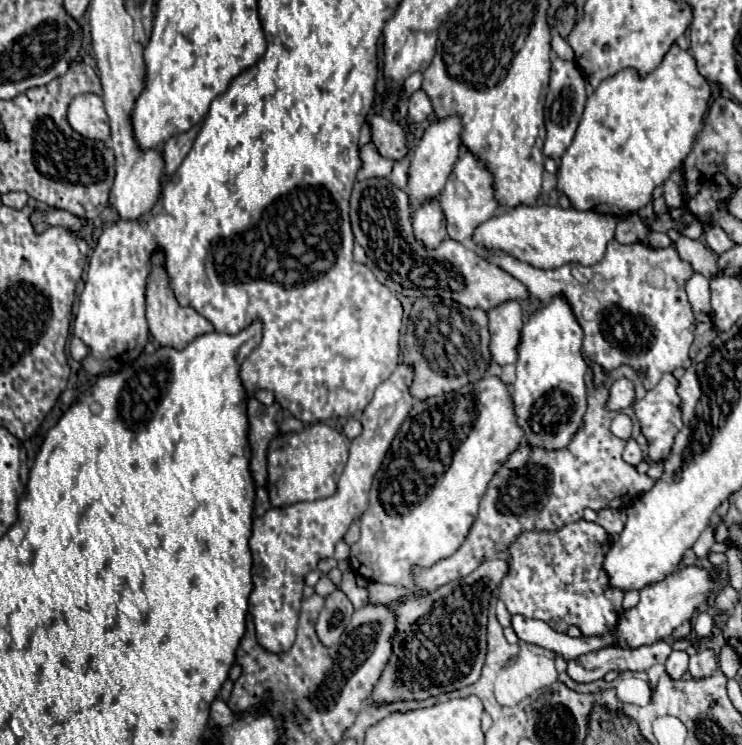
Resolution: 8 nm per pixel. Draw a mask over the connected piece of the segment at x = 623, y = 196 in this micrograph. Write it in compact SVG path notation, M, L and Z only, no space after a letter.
M674 45L666 53L664 61L644 79L640 79L632 69L624 69L614 77L604 79L588 97L576 137L560 159L556 189L570 199L574 209L580 211L594 209L614 217L636 213L638 209L648 205L648 201L652 199L652 191L662 185L690 153L698 131L702 131L702 123L708 111L708 99L708 81L698 73L696 63L688 55L688 51L682 51L678 45Z

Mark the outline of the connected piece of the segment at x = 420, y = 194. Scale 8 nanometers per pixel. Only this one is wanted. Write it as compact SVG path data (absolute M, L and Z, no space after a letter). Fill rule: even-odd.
M448 117L444 121L430 123L426 127L418 147L412 153L410 171L408 171L408 197L410 197L412 209L438 197L440 191L444 189L446 179L452 173L452 167L460 155L460 129L462 129L462 125L460 125L458 117Z

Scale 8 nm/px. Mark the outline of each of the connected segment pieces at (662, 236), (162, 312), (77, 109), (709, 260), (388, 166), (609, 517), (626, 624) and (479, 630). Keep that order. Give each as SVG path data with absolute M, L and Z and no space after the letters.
M650 231L647 237L647 243L655 248L665 248L671 246L672 241L665 233Z
M162 255L152 257L152 271L150 271L150 279L148 279L148 299L146 299L146 303L148 303L146 305L146 317L148 317L150 333L160 347L182 349L190 341L194 341L196 337L214 331L212 323L208 319L204 319L202 315L198 315L192 307L180 307L178 305L178 301L174 299L174 293L168 285L168 277L166 277L166 271L164 271L164 265L162 265Z
M82 93L70 103L68 123L76 133L84 135L86 139L108 141L110 137L108 115L104 111L104 103L94 93Z
M680 237L676 241L678 255L688 261L696 273L704 275L706 279L714 279L718 275L718 257L700 241L692 241L688 237Z
M372 143L364 145L360 149L360 159L362 159L362 169L358 171L358 179L368 179L368 177L388 177L392 171L394 161L382 157Z
M600 509L596 523L602 525L608 535L618 535L618 533L624 529L624 523L626 523L626 511Z
M686 567L678 573L672 573L668 579L664 579L664 583L656 583L656 587L644 587L644 591L640 591L640 603L634 609L624 611L624 615L620 617L614 629L612 645L622 649L638 649L642 645L652 645L656 641L670 637L672 631L680 627L684 621L692 619L696 607L706 601L714 585L712 577L716 577L714 571L706 571L700 567Z
M506 559L484 561L464 579L446 583L430 593L382 583L368 583L368 605L386 605L394 611L396 633L392 637L392 655L374 685L372 705L396 701L424 701L448 691L464 689L480 679L486 661L486 625L488 605L494 589L508 573Z

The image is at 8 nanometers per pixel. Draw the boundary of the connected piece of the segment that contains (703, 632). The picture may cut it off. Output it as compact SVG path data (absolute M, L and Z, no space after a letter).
M698 613L698 617L694 619L694 631L698 633L698 637L708 637L712 633L714 627L714 619L708 613Z

